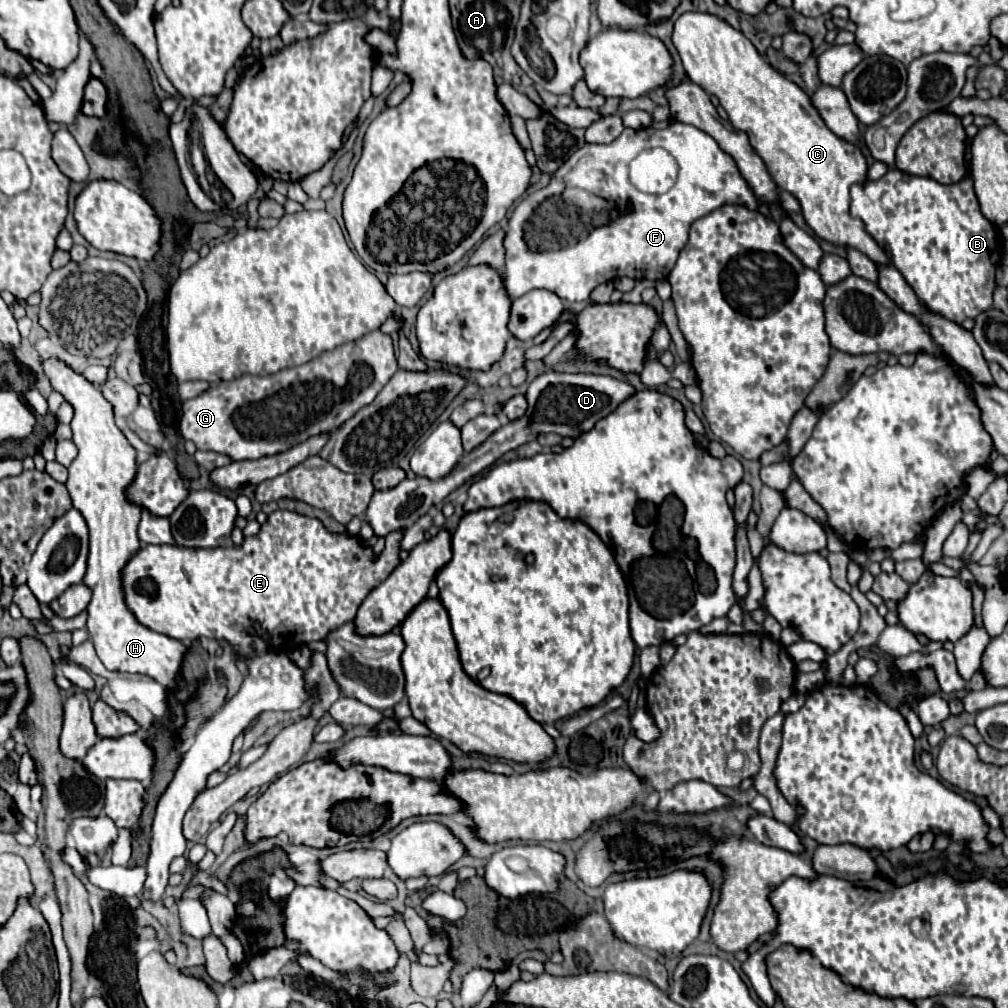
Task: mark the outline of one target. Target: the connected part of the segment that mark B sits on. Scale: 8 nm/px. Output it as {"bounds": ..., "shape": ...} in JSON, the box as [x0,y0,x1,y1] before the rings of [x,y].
{"bounds":[850,137,1000,324],"shape":[[[969,137],[966,140],[968,178],[964,178],[964,182],[958,182],[956,186],[942,186],[938,182],[932,182],[932,178],[916,178],[900,170],[888,170],[880,180],[872,180],[872,184],[852,186],[850,206],[850,214],[866,224],[868,234],[872,234],[872,238],[884,248],[888,258],[914,288],[920,302],[928,306],[928,310],[934,310],[958,324],[962,324],[966,318],[974,318],[976,314],[980,314],[980,310],[988,310],[992,306],[992,292],[996,288],[994,270],[1000,260],[998,228],[984,218],[974,194],[971,141]]]}

